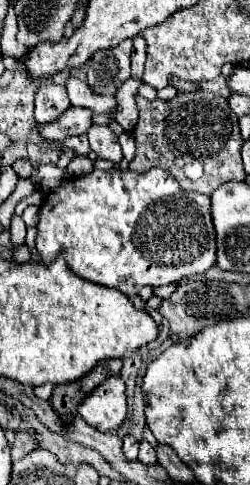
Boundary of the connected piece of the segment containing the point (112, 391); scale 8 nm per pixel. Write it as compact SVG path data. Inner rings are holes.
M110 375L108 379L104 379L78 405L78 415L82 415L82 419L90 427L102 433L116 431L124 423L126 411L128 409L126 409L124 381L118 375Z

